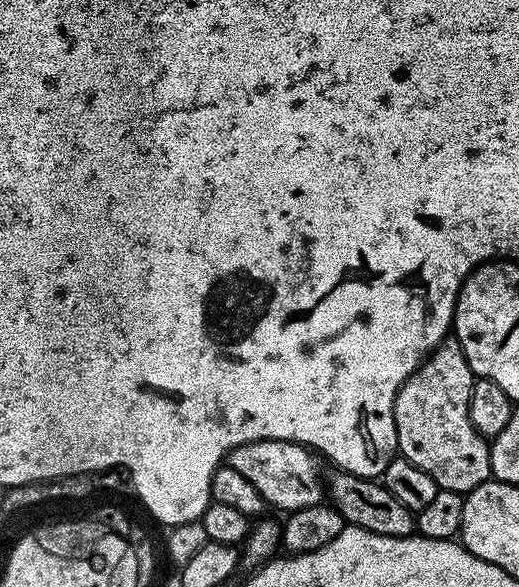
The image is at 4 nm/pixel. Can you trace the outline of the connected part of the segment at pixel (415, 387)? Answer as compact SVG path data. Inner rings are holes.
M448 338L395 395L398 455L425 470L445 492L466 494L492 479L491 449L470 420L470 395L476 379L459 343Z

